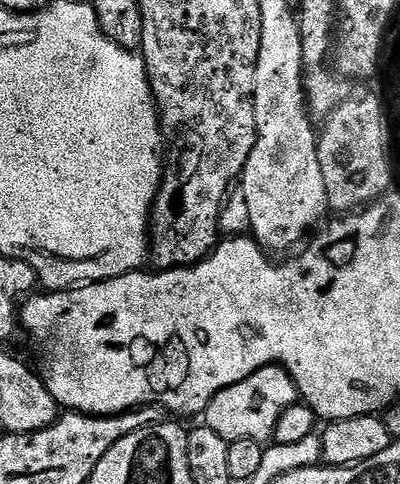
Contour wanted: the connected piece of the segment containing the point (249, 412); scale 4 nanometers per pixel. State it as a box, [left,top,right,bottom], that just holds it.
[204,364,299,444]

